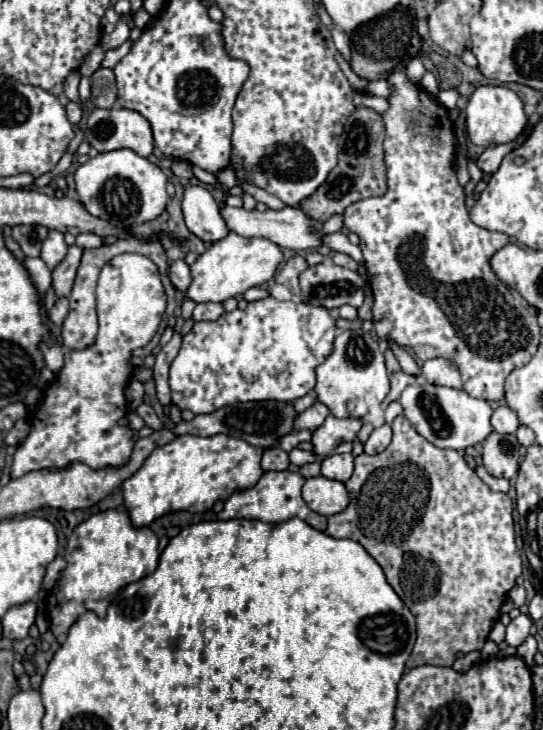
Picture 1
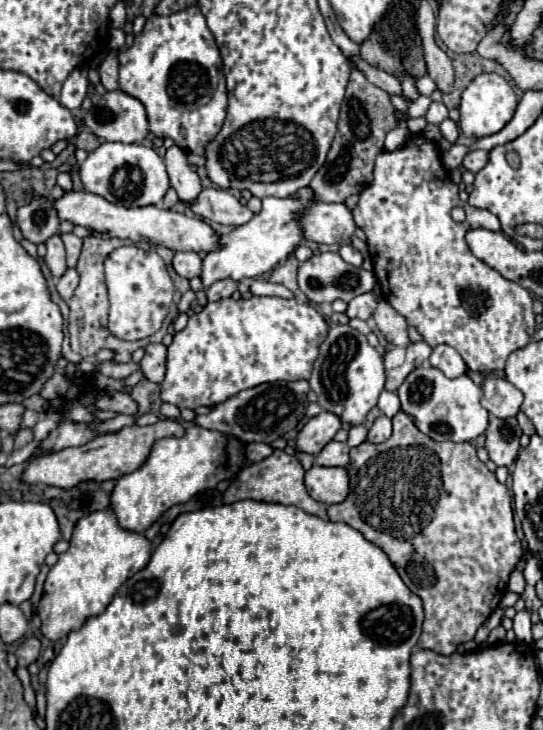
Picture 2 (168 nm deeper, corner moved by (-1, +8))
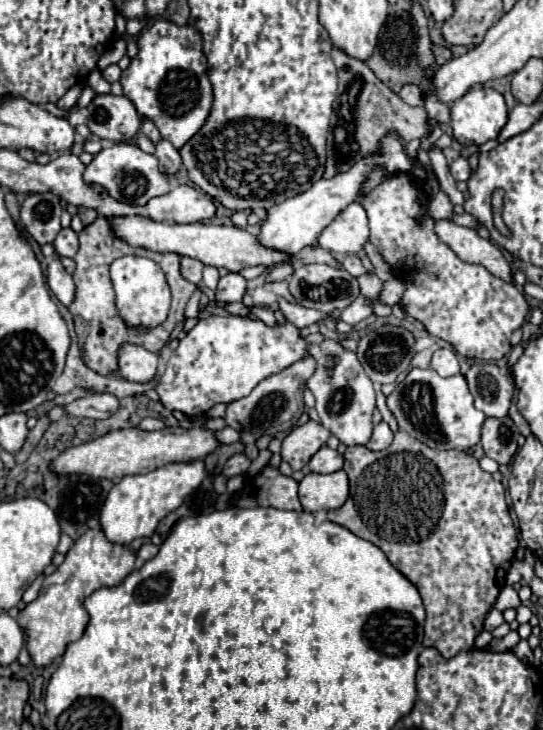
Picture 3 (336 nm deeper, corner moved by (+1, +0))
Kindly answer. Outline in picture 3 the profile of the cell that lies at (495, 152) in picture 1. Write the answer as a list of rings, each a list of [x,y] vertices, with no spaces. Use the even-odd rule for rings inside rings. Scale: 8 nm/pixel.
[[[457,158],[457,160],[449,166],[449,172],[451,172],[451,176],[455,178],[455,182],[459,182],[459,180],[469,180],[469,174],[471,174],[469,162],[467,162],[465,158]]]

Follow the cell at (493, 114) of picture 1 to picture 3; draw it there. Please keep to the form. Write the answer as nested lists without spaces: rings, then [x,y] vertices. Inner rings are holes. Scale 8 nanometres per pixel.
[[[471,88],[451,104],[453,138],[465,144],[485,144],[499,136],[507,124],[507,106],[499,92],[491,88]]]

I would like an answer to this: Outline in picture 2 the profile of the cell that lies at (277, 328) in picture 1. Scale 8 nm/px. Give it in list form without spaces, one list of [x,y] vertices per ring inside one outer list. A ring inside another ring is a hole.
[[[251,296],[249,300],[225,298],[209,302],[201,312],[189,316],[185,330],[173,336],[173,342],[167,350],[167,376],[161,384],[161,400],[193,410],[199,406],[221,404],[237,392],[255,388],[259,384],[279,380],[309,380],[315,358],[319,356],[319,346],[327,334],[329,324],[325,318],[311,304],[299,304],[295,298]]]

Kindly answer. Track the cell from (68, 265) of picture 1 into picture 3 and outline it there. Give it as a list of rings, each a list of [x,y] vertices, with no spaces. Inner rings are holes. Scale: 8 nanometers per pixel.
[[[63,228],[59,232],[59,236],[55,238],[53,242],[55,250],[59,256],[67,256],[67,258],[73,258],[79,250],[79,238],[77,238],[77,232],[73,232],[73,228]]]

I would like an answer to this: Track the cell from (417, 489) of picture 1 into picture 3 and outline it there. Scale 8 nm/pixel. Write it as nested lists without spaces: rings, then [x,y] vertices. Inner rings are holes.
[[[401,430],[387,450],[373,452],[365,446],[349,446],[343,456],[351,494],[341,508],[329,510],[327,518],[381,548],[391,564],[419,588],[427,610],[423,646],[437,648],[445,658],[473,648],[477,634],[483,630],[487,612],[505,586],[507,570],[519,546],[503,484],[481,470],[479,460],[471,454],[459,450],[433,450]]]

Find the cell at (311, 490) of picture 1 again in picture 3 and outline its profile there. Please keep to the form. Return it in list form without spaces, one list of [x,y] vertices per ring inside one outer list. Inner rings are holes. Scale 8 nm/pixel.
[[[345,470],[333,474],[309,472],[299,482],[299,500],[307,512],[333,510],[343,506],[349,496],[349,480]]]

